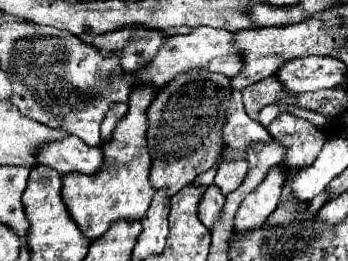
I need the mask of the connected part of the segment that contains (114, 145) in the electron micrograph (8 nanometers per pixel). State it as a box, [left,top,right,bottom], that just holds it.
[63,85,155,241]

